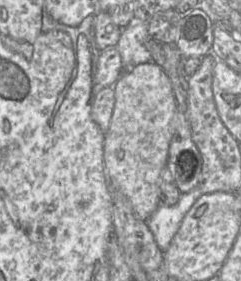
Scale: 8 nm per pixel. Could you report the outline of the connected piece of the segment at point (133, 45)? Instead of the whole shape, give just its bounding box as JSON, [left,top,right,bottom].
[116,21,152,72]

